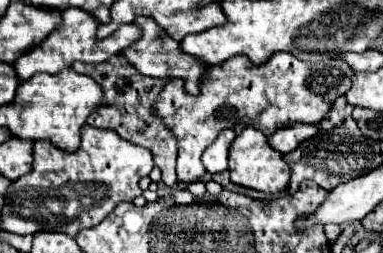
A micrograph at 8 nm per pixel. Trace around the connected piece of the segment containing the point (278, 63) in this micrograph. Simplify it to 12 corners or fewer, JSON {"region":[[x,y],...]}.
{"region":[[240,55],[200,77],[170,79],[152,107],[178,141],[178,179],[206,173],[202,151],[244,123],[272,135],[320,123],[352,69]]}

